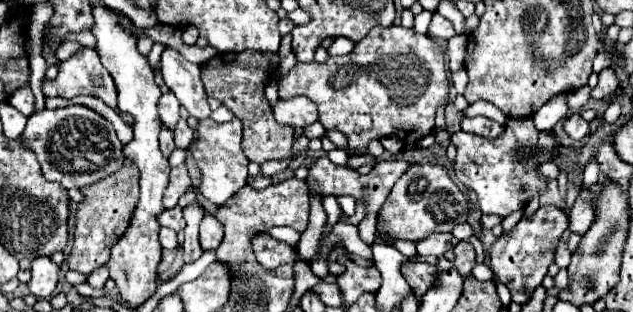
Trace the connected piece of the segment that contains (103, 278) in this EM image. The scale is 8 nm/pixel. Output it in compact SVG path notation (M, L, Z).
M98 267L94 273L88 275L88 283L96 289L102 289L106 281L108 281L108 267Z

